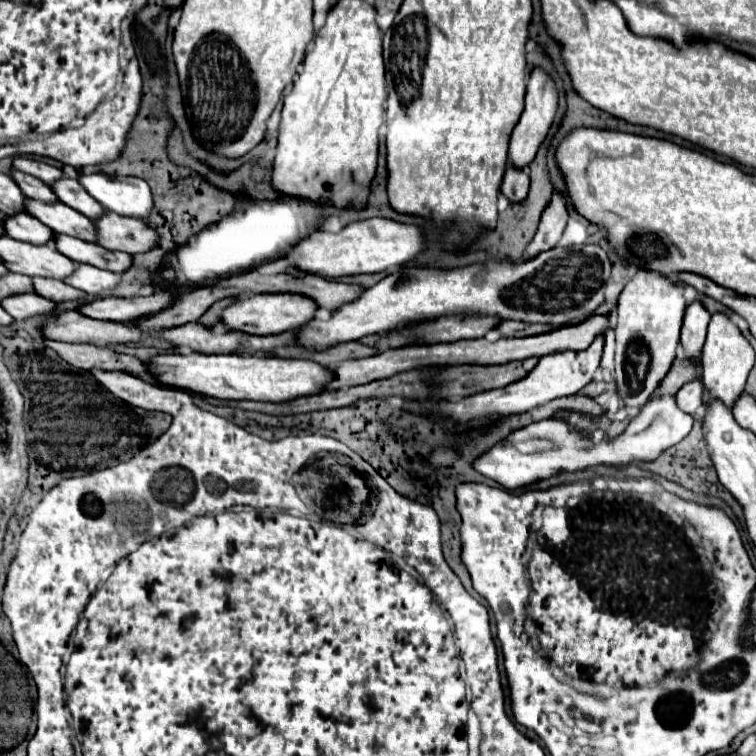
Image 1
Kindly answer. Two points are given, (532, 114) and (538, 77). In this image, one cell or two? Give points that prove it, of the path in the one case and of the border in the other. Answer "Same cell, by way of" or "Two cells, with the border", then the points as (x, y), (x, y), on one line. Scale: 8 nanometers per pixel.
Same cell, by way of (530, 110)

